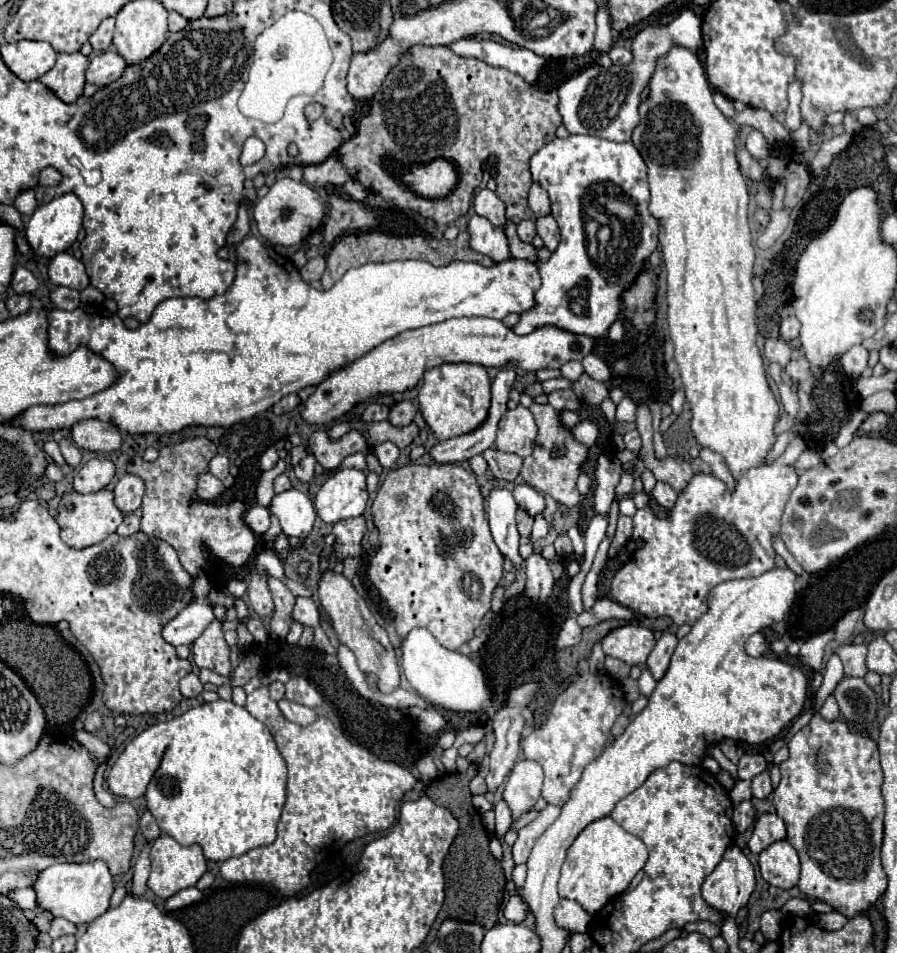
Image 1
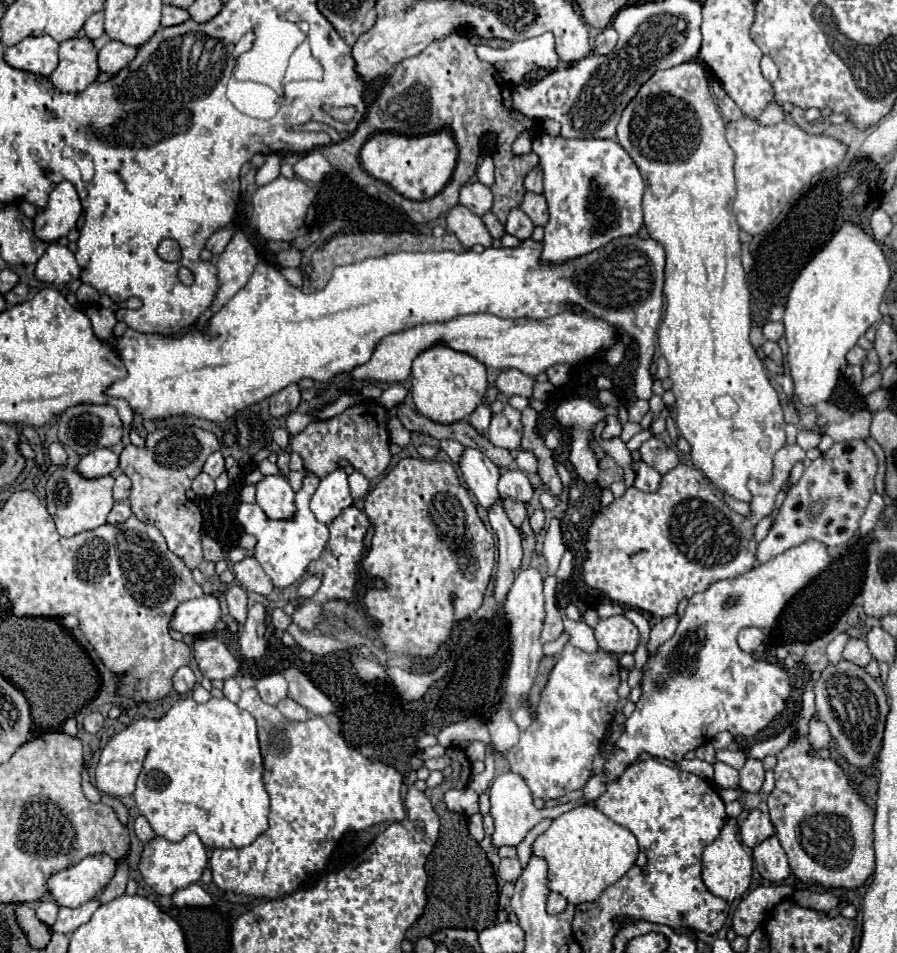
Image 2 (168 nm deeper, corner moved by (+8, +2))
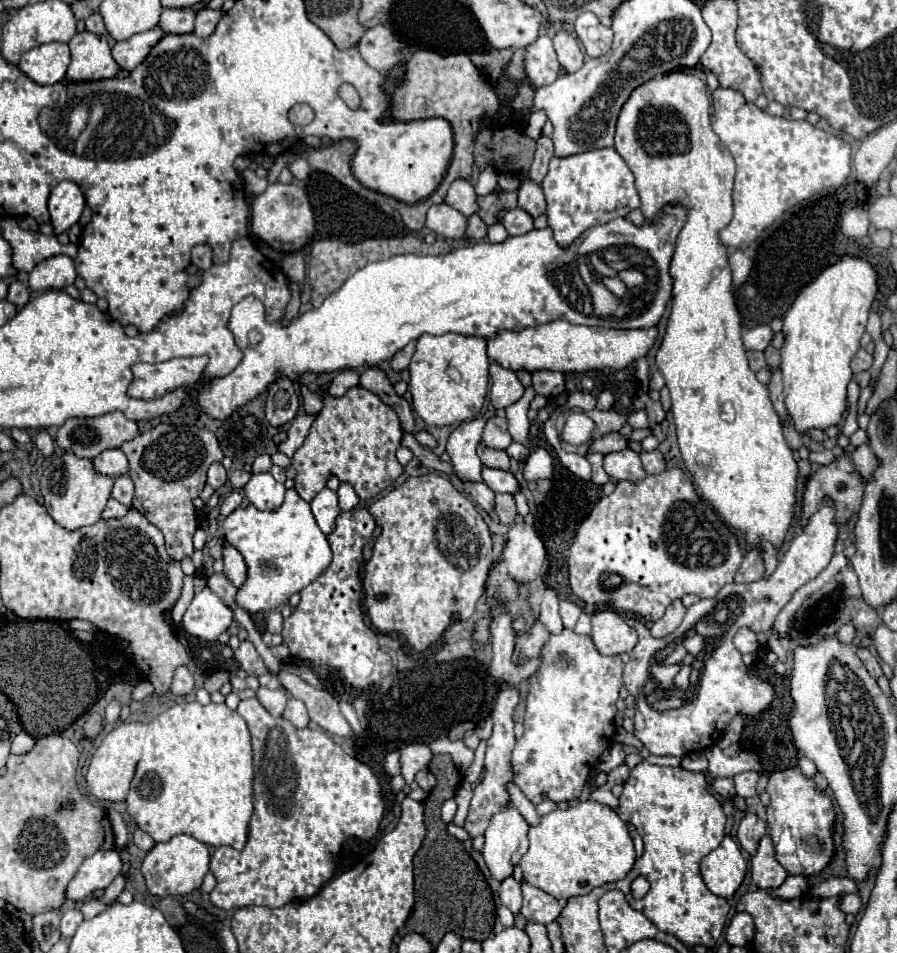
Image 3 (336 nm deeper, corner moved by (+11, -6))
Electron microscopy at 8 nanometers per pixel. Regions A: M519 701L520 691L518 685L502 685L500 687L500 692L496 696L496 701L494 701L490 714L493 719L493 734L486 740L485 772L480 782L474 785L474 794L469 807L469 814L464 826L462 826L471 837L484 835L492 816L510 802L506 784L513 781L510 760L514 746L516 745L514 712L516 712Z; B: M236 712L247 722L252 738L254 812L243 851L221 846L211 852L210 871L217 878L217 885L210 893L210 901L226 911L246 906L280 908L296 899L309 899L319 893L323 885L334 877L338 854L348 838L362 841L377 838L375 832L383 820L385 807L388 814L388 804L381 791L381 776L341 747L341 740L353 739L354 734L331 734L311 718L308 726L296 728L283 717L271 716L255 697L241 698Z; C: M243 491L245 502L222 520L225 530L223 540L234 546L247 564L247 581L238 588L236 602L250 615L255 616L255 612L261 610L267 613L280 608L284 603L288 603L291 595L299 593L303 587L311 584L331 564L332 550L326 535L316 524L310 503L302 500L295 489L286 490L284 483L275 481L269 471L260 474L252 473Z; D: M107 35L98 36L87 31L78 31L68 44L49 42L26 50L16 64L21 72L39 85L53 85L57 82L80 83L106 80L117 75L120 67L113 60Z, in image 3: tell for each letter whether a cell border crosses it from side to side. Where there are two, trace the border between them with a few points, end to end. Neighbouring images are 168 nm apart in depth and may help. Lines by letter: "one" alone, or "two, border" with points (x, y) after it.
A: one
B: one
C: two, border (286, 490), (283, 501), (276, 510), (261, 510), (250, 502), (245, 502)
D: two, border (68, 44), (70, 61), (64, 73), (64, 80)

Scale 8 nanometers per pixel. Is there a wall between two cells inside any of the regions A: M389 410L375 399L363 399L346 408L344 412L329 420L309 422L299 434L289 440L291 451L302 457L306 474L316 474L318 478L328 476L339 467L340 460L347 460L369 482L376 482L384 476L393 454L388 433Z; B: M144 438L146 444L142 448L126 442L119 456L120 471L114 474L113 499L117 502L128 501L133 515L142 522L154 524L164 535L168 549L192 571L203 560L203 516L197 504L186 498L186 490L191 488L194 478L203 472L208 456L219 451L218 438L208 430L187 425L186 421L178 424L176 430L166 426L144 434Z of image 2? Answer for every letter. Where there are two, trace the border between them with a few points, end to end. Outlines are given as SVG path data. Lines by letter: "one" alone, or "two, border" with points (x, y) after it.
A: one
B: two, border (119, 471), (130, 481), (130, 492), (127, 500)

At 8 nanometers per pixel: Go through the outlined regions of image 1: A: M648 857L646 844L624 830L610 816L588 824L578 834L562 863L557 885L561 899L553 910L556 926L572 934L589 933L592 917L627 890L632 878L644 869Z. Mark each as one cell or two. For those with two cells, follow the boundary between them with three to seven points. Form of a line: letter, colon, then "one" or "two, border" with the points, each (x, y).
A: two, border (561, 898), (573, 899), (591, 917)

